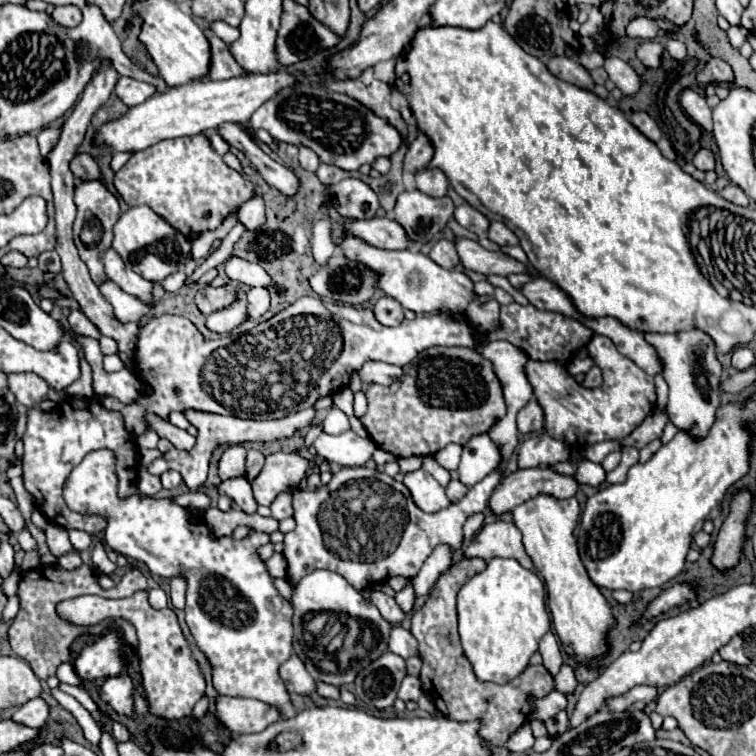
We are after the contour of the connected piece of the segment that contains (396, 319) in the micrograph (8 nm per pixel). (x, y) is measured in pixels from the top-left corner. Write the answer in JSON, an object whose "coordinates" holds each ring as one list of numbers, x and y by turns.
{"coordinates":[[382,297,374,305,374,315,382,325,398,325,404,319,404,309,396,299]]}

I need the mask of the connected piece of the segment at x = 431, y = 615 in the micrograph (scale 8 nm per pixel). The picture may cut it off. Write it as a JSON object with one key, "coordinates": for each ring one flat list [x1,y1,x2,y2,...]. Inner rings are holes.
{"coordinates":[[460,559,446,573,440,575,436,585,430,591,426,603,412,617,412,635,420,643,422,655,422,689,436,703,436,707,444,713,444,717,454,721,482,721,480,737,490,745,504,745,508,737,528,721,528,697,546,697,554,689,552,675,544,669,544,665,530,665,522,675,512,679,506,685,498,683,480,683,468,659,462,653,460,637,458,637,458,615,456,615,456,595,464,583,468,583,476,573,484,571,484,559]]}

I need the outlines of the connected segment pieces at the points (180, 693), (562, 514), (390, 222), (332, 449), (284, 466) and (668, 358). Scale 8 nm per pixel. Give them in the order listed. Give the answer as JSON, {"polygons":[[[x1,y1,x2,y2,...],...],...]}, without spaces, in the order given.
{"polygons":[[[134,593,126,599,104,599,98,595,80,595,56,605,60,619,74,625,96,625,108,617,130,621,138,633,138,657,142,685,150,711,164,719,182,719,188,717,204,695,204,677,198,669,198,663,192,659,188,643,180,631,176,613,172,609,152,609,148,603,148,593]],[[538,495,520,507,512,509,514,525,522,533,522,543,532,559,536,571,544,577,548,587,548,607,552,615,552,625,562,643,566,655,570,655,576,663,590,667,594,657,608,655,608,631,616,627,616,619,606,597,600,589,590,581,576,547,574,529,578,525,580,507,576,497,570,499,554,499,546,495]],[[374,217,368,221,346,221,344,233,360,237,364,243,378,249,408,249,412,241,408,241,404,229,390,217]],[[346,431,336,437,322,433,314,447,322,459,334,461,342,467,353,467,364,466,377,446,369,437,362,438,352,431]],[[272,453,260,475,252,481,254,499,258,505,270,505,278,493,288,487,298,487,310,471,310,461,294,453]],[[702,329,678,333,644,333,644,339,656,349,656,355,662,363,662,375,670,387,666,405,670,423,696,439,706,437,716,421,716,409,720,407,722,363,716,359,716,343]]]}

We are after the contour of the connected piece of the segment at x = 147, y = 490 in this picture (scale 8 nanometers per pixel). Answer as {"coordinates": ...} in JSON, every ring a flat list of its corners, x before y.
{"coordinates":[[140,467,138,471,138,491,142,495,150,495,154,497,158,491,162,491,162,483,160,483,160,477,154,477,146,471,146,467]]}

